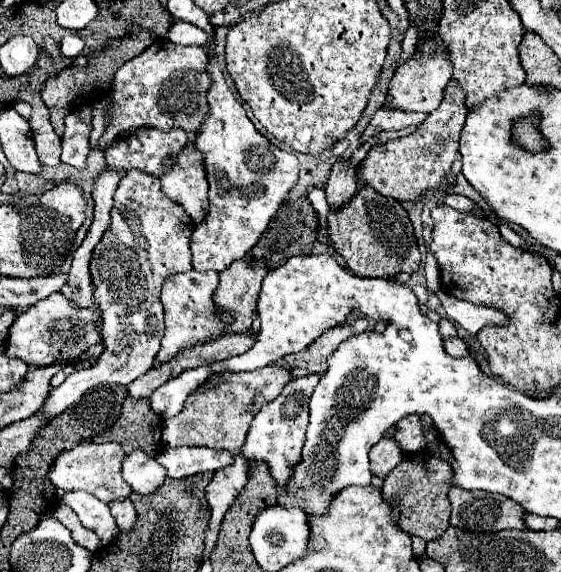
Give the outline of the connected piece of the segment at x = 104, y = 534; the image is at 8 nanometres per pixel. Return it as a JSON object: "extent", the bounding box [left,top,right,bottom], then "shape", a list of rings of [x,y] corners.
{"extent":[55,489,119,545],"shape":[[[55,489],[55,495],[59,499],[59,503],[69,505],[77,517],[81,519],[81,523],[95,531],[99,535],[99,539],[103,541],[103,545],[109,545],[111,541],[115,541],[119,527],[109,511],[109,505],[99,501],[97,497],[85,493],[85,491],[63,491],[63,489]]]}

